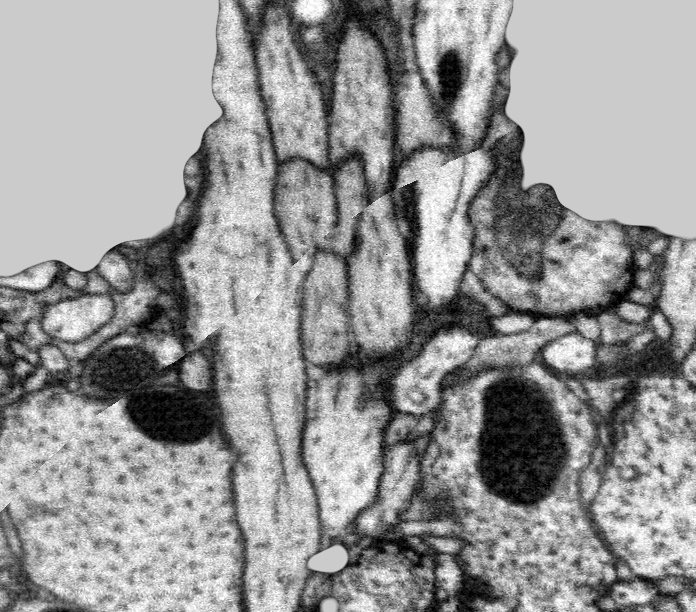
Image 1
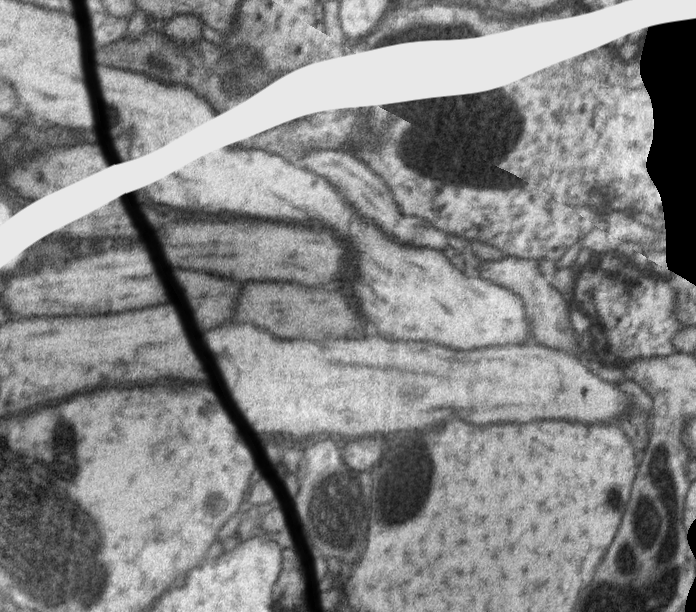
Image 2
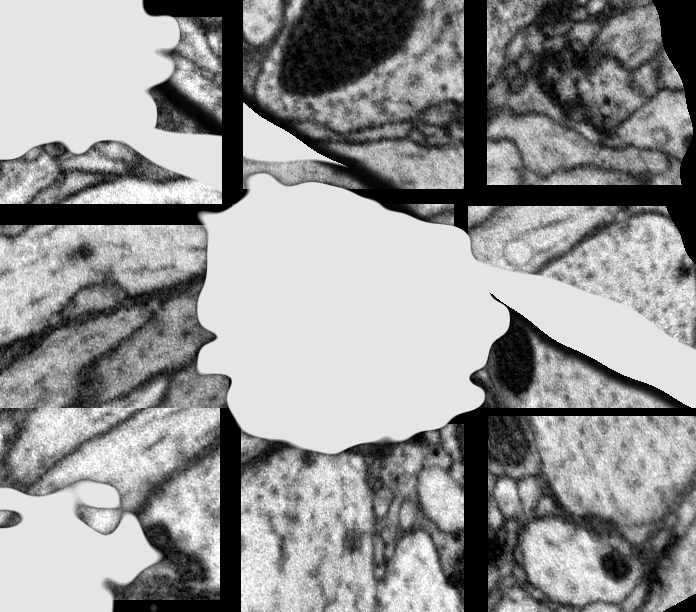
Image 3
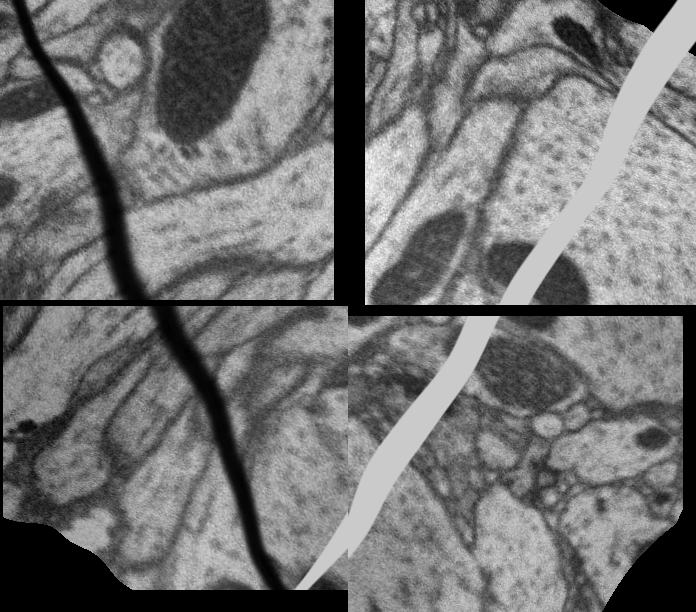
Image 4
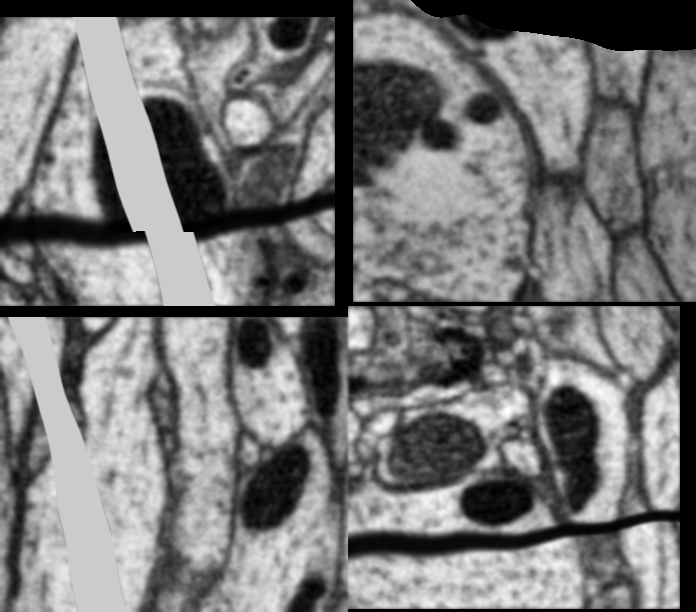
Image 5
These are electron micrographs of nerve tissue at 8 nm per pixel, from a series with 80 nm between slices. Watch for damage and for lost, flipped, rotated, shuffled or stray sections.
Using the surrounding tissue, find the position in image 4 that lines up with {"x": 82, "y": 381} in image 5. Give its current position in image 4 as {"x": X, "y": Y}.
{"x": 49, "y": 415}

